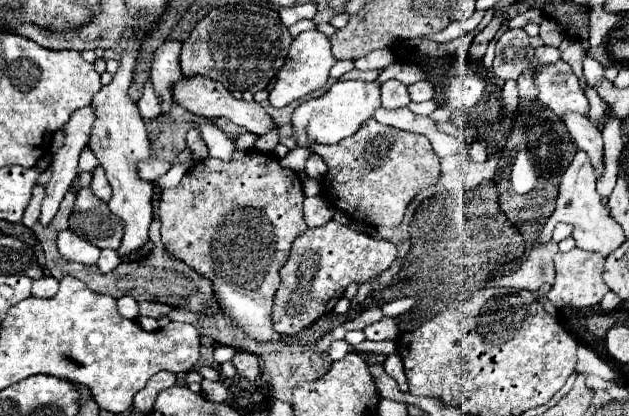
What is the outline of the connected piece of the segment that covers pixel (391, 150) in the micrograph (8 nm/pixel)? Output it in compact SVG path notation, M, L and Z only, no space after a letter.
M375 120L365 122L357 134L333 146L311 144L309 148L329 166L321 180L325 200L347 212L351 220L371 226L399 226L411 198L439 178L439 156L433 152L427 136L383 126Z

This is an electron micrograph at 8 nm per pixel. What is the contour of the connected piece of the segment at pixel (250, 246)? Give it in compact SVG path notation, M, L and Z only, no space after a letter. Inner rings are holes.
M235 150L229 162L205 158L199 160L175 188L167 188L163 192L159 204L161 218L161 238L169 252L175 258L189 264L195 272L209 278L213 282L215 298L221 306L225 318L229 318L235 326L241 326L245 334L249 334L257 342L269 342L277 338L271 328L271 304L273 296L279 288L279 270L289 258L291 244L295 238L307 230L303 220L303 182L299 174L291 168L279 164L275 154L259 152L259 150Z

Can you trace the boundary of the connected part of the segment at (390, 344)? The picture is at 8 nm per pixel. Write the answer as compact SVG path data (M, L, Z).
M365 340L358 345L351 346L354 352L364 351L373 352L377 354L384 354L386 356L393 354L397 351L397 346L395 346L395 341L381 341L375 342L370 340Z

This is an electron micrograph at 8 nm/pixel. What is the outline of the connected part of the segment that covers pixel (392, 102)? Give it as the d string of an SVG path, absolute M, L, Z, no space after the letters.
M387 80L381 86L381 106L387 110L399 110L409 104L407 86L399 80Z

